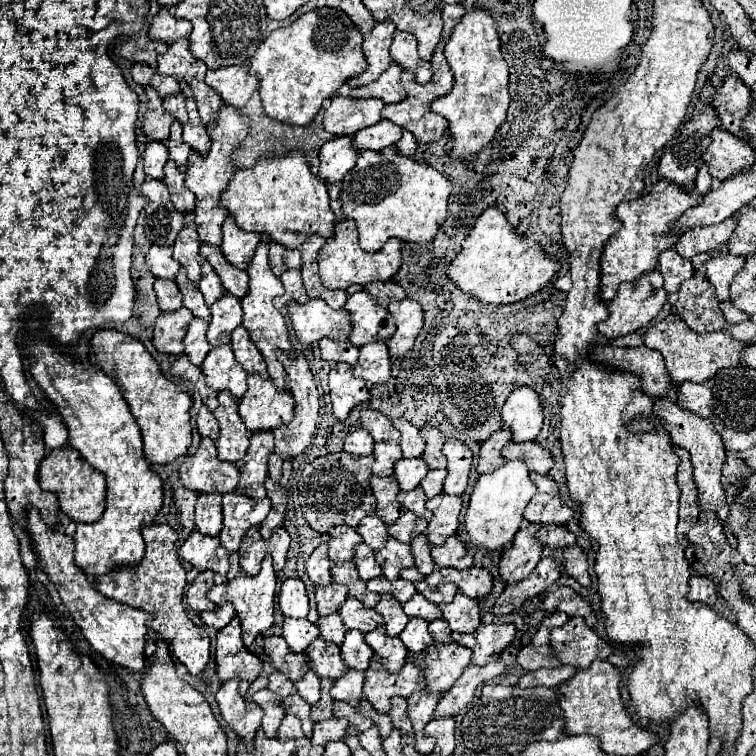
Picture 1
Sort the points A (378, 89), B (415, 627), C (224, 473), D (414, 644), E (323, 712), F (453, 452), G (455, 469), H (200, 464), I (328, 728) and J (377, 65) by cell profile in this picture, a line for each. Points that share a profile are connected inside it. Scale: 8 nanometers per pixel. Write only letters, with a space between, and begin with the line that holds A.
A
B D
C H
E
F G
I
J

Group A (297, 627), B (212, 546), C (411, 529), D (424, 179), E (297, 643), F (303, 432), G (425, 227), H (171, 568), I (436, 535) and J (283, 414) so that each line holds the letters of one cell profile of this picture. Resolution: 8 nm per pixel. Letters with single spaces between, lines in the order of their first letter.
A E
B
C
D G
F
H
I
J

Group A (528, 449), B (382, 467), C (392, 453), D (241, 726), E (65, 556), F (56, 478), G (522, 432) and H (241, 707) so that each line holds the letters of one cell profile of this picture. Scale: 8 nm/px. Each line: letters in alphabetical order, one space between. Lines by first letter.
A
B C
D H
E
F
G

